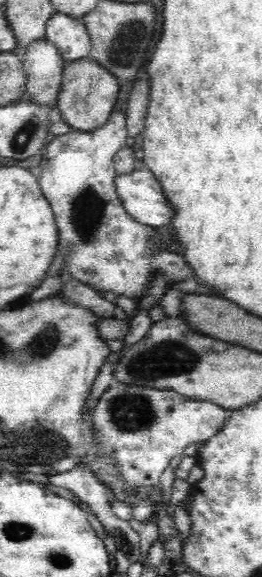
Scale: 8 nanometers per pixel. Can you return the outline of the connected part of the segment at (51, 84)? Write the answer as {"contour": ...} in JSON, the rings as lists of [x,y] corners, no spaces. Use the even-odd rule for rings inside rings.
{"contour":[[[42,39],[18,54],[27,73],[27,98],[38,105],[54,105],[66,61],[48,40]]]}

